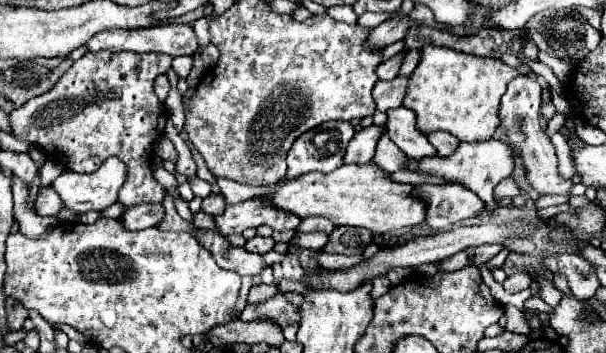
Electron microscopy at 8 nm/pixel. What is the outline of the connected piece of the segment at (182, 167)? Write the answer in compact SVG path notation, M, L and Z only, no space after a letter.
M168 120L166 122L166 128L164 128L164 136L168 140L172 140L176 152L178 152L178 160L175 164L176 171L184 175L187 179L192 178L192 174L196 174L196 164L194 164L194 158L190 154L190 148L186 146L186 142L180 138L180 134L176 132L174 124Z

